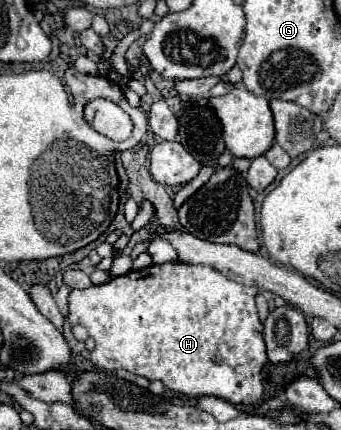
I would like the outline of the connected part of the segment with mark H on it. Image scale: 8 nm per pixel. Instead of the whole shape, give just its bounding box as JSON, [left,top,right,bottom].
[69,261,267,405]

